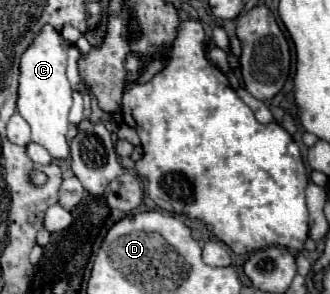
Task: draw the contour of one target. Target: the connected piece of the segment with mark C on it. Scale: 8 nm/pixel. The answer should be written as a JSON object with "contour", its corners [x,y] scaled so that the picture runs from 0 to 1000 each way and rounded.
{"contour":[[[136,88],[64,197],[52,374],[88,415],[100,483],[124,490],[173,544],[209,537],[209,490],[203,490],[209,408],[203,395],[215,367],[221,306],[209,293],[197,231],[203,231],[203,150],[161,88]]]}

